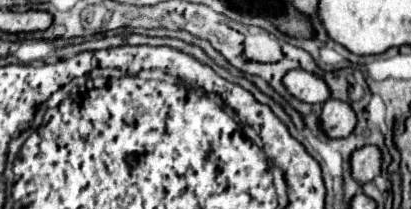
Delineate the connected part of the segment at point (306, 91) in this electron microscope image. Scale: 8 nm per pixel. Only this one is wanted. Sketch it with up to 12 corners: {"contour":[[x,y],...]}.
{"contour":[[303,69],[283,79],[289,93],[305,103],[325,103],[329,85]]}

